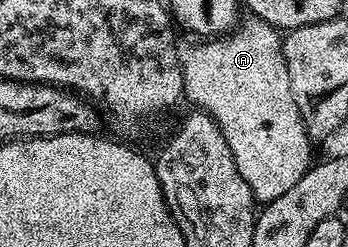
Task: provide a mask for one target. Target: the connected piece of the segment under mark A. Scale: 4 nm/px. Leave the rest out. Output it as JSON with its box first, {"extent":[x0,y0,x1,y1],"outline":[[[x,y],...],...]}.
{"extent":[180,17,311,201],"outline":[[[249,17],[246,20],[245,24],[242,22],[232,33],[226,34],[216,41],[197,41],[194,47],[182,46],[180,48],[181,72],[183,73],[183,85],[185,86],[183,95],[186,100],[189,98],[193,102],[192,106],[194,108],[205,111],[217,122],[223,137],[227,137],[227,149],[231,149],[231,157],[235,157],[235,165],[239,169],[243,181],[247,181],[254,200],[268,201],[275,197],[283,197],[283,193],[287,193],[287,189],[291,189],[291,185],[295,185],[295,181],[299,181],[299,177],[303,177],[303,173],[309,170],[311,166],[311,158],[309,159],[311,140],[308,129],[303,125],[299,105],[295,105],[295,97],[291,93],[291,77],[287,77],[287,61],[283,57],[282,32],[278,31],[276,27],[272,27],[270,23],[265,23],[256,17]]]}

